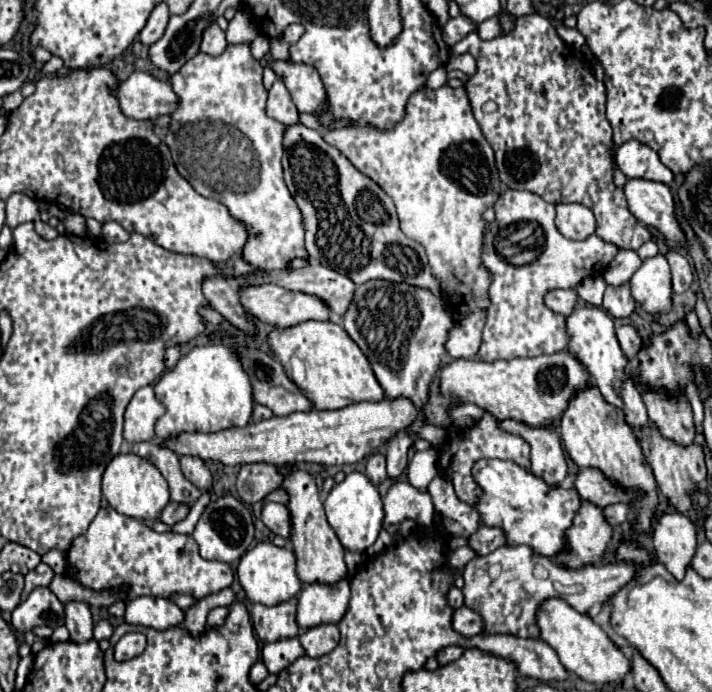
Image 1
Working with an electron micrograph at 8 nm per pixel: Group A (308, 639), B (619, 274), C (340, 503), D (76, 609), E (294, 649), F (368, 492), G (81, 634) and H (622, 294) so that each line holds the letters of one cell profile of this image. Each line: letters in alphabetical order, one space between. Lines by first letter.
A
B
C F
D G
E
H

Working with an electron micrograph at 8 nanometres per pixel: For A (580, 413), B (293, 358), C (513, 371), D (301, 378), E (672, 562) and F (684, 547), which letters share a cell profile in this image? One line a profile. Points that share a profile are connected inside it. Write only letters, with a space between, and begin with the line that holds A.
A
B D
C
E F

